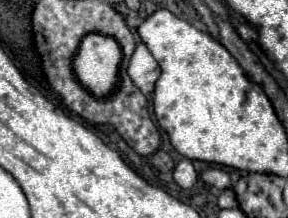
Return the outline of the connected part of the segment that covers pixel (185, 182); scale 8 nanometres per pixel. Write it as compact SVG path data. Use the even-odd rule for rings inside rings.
M183 158L175 170L173 170L173 176L175 176L175 182L181 186L181 188L193 188L193 184L197 182L197 172L191 164L191 160Z

